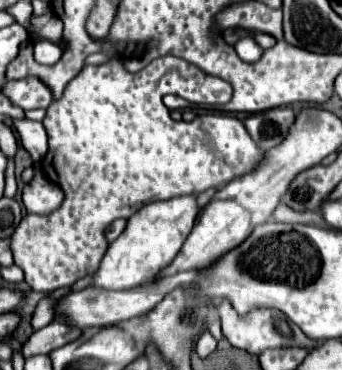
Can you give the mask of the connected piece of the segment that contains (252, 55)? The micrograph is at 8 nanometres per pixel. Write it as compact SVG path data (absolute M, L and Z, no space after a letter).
M246 37L246 39L240 39L236 45L234 45L236 53L244 59L244 61L258 61L262 57L262 47L252 39L252 37Z

